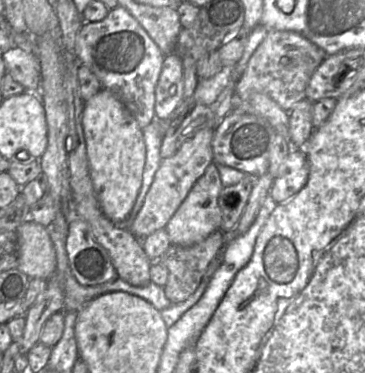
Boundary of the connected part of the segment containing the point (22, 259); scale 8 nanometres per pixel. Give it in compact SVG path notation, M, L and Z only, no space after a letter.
M33 221L22 223L17 231L18 266L29 278L49 280L57 270L55 246L49 229Z

